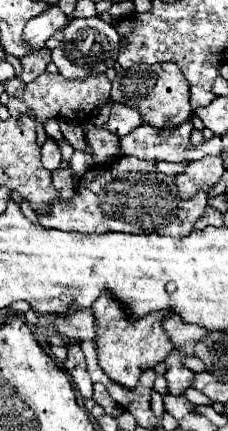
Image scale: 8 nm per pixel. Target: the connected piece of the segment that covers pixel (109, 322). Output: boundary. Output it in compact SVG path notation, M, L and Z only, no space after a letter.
M100 296L92 306L92 314L96 320L94 342L98 348L98 364L112 382L124 388L136 388L140 374L164 362L164 358L172 352L170 340L166 340L166 332L162 332L162 320L168 312L156 312L138 320L130 320L126 318L122 304L110 300L110 296Z

